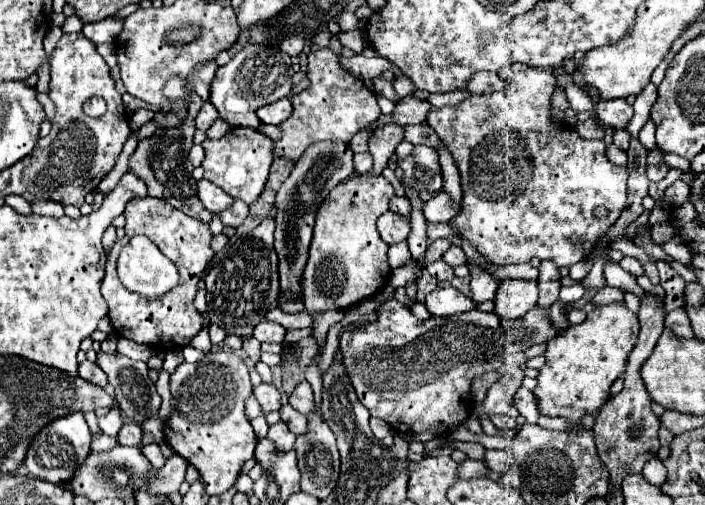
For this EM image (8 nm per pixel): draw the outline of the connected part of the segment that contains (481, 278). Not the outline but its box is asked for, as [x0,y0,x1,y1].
[469,265,497,305]

